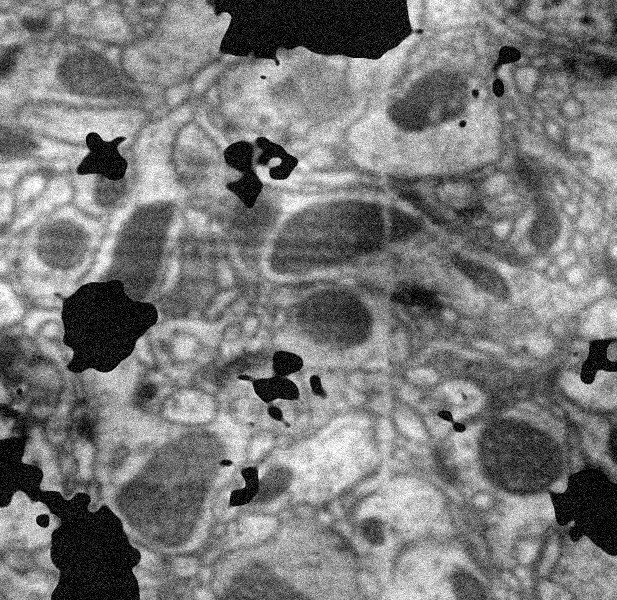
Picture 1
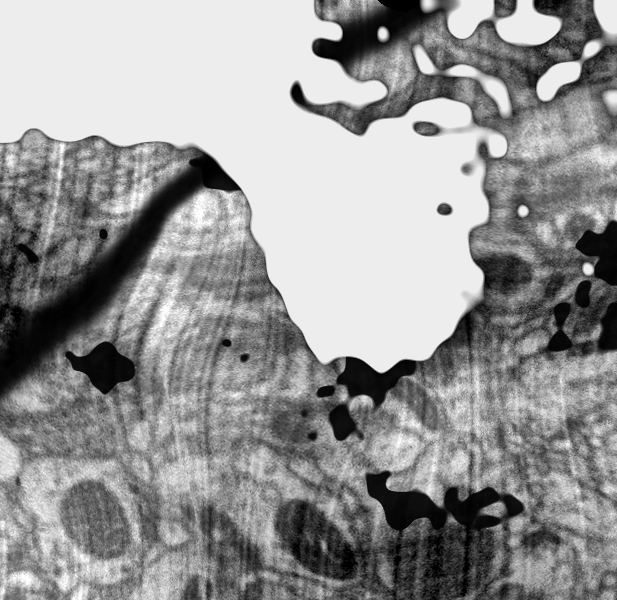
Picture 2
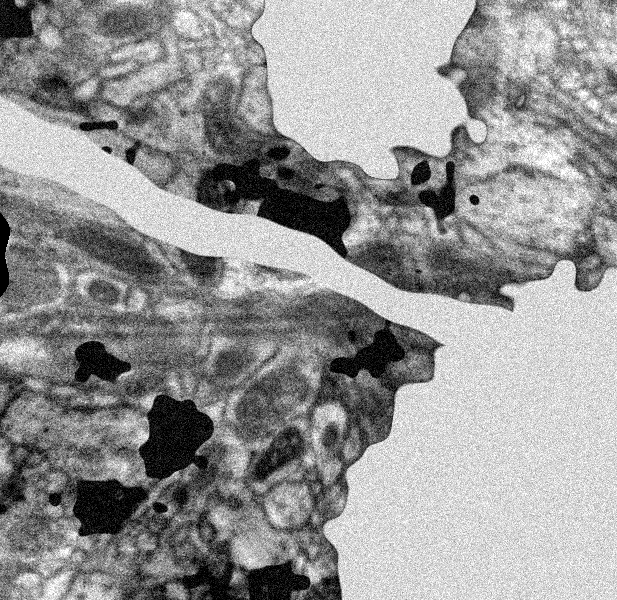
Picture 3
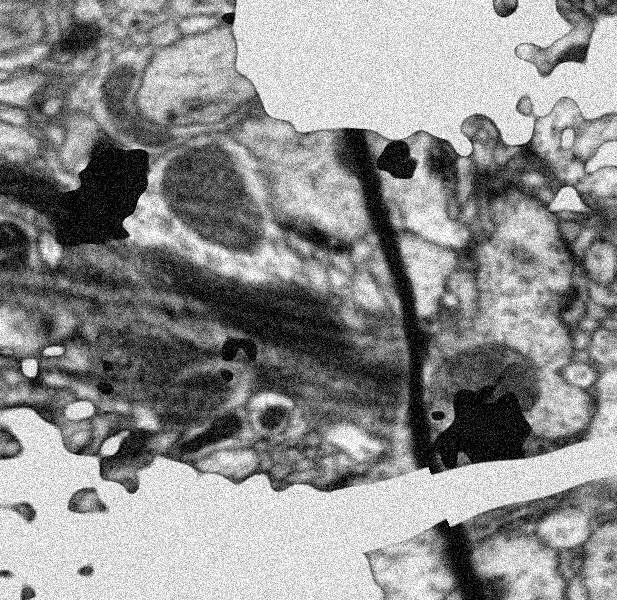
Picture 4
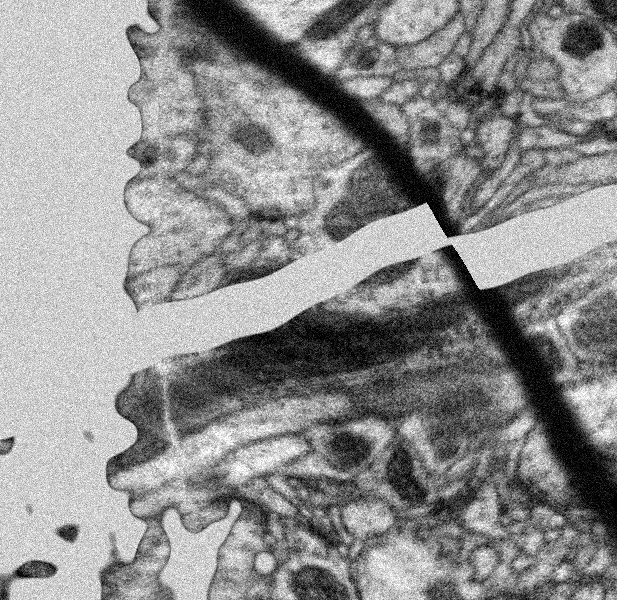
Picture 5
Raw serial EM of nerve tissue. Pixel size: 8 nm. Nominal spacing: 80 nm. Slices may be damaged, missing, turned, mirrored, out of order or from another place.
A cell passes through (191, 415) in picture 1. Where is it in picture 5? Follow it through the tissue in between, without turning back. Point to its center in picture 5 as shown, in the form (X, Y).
(367, 519)

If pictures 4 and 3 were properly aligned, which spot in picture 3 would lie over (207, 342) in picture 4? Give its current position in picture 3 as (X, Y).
(276, 350)

